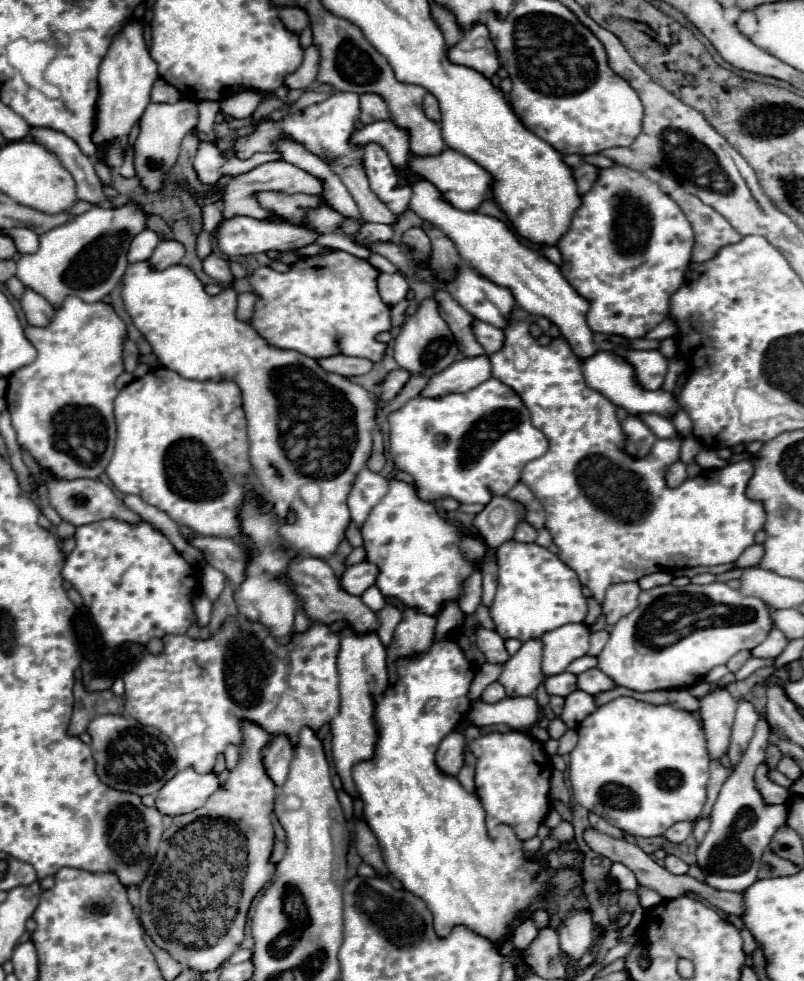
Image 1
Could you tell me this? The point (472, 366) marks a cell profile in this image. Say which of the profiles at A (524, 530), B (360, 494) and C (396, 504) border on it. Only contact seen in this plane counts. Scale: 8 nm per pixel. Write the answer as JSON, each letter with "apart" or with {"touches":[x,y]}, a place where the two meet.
{"A":"apart","B":"apart","C":"apart"}

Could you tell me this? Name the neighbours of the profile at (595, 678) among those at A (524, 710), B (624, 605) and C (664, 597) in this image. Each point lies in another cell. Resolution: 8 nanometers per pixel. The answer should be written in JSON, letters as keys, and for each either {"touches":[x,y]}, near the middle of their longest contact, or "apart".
{"A":"apart","B":"apart","C":{"touches":[607,675]}}

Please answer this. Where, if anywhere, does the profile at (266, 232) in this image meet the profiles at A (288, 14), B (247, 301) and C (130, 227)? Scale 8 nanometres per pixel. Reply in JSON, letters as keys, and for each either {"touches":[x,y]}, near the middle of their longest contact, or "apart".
{"A":"apart","B":"apart","C":"apart"}

